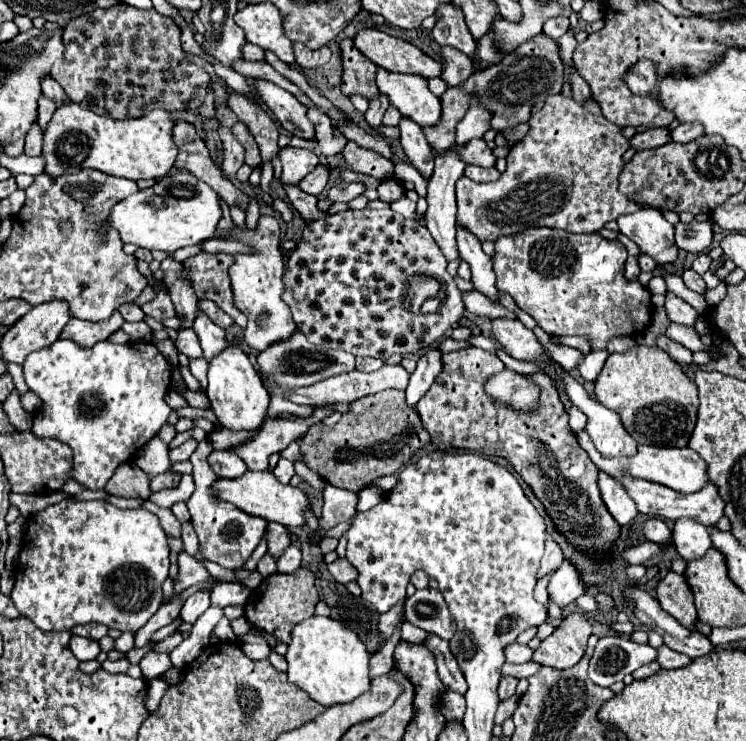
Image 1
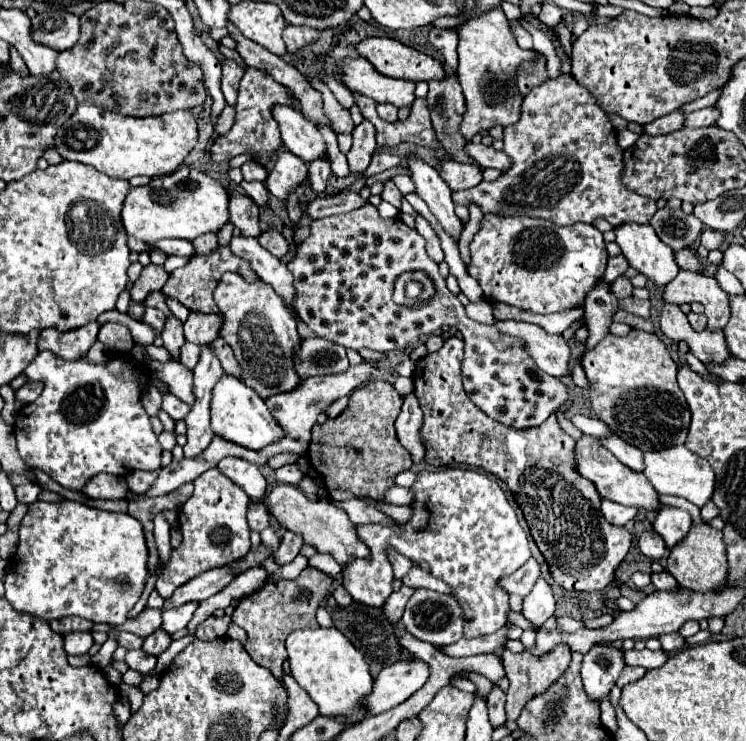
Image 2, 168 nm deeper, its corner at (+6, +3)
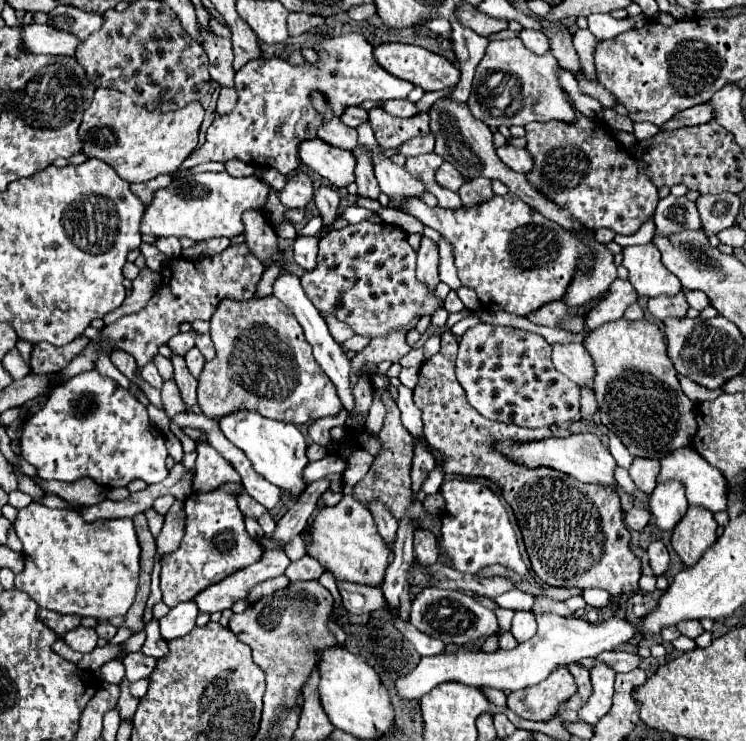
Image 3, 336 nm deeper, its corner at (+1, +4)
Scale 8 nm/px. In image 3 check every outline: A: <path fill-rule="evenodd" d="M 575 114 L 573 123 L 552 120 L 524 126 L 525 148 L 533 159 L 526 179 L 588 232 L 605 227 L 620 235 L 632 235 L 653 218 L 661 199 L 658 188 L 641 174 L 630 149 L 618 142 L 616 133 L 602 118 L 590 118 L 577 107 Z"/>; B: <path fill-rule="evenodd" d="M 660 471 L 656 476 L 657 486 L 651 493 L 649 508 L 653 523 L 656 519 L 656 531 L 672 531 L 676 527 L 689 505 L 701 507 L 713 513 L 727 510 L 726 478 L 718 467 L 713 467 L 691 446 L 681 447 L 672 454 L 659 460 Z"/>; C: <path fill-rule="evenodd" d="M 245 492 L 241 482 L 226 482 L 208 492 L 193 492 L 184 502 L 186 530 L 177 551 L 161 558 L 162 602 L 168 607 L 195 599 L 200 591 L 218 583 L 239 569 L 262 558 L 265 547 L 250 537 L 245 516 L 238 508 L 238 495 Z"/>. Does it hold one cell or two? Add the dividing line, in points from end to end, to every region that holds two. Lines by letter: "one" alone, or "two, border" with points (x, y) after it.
A: one
B: two, border (657, 484), (659, 482), (677, 480), (683, 487), (685, 499), (689, 504)
C: one

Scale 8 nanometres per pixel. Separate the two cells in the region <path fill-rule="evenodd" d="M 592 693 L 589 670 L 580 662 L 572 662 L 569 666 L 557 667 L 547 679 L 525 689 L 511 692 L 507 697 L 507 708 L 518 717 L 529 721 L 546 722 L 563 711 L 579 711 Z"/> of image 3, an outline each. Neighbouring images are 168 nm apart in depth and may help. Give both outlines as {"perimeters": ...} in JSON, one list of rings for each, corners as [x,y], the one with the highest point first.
{"perimeters":[[[[572,662],[572,664],[569,665],[569,668],[574,676],[574,681],[576,682],[576,694],[572,695],[572,698],[568,699],[567,702],[560,703],[557,714],[568,710],[578,712],[592,693],[589,670],[586,670],[586,667],[581,666],[580,662]]],[[[569,666],[557,667],[541,683],[511,692],[507,708],[522,719],[546,722],[557,715],[560,703],[572,698],[576,690]]]]}

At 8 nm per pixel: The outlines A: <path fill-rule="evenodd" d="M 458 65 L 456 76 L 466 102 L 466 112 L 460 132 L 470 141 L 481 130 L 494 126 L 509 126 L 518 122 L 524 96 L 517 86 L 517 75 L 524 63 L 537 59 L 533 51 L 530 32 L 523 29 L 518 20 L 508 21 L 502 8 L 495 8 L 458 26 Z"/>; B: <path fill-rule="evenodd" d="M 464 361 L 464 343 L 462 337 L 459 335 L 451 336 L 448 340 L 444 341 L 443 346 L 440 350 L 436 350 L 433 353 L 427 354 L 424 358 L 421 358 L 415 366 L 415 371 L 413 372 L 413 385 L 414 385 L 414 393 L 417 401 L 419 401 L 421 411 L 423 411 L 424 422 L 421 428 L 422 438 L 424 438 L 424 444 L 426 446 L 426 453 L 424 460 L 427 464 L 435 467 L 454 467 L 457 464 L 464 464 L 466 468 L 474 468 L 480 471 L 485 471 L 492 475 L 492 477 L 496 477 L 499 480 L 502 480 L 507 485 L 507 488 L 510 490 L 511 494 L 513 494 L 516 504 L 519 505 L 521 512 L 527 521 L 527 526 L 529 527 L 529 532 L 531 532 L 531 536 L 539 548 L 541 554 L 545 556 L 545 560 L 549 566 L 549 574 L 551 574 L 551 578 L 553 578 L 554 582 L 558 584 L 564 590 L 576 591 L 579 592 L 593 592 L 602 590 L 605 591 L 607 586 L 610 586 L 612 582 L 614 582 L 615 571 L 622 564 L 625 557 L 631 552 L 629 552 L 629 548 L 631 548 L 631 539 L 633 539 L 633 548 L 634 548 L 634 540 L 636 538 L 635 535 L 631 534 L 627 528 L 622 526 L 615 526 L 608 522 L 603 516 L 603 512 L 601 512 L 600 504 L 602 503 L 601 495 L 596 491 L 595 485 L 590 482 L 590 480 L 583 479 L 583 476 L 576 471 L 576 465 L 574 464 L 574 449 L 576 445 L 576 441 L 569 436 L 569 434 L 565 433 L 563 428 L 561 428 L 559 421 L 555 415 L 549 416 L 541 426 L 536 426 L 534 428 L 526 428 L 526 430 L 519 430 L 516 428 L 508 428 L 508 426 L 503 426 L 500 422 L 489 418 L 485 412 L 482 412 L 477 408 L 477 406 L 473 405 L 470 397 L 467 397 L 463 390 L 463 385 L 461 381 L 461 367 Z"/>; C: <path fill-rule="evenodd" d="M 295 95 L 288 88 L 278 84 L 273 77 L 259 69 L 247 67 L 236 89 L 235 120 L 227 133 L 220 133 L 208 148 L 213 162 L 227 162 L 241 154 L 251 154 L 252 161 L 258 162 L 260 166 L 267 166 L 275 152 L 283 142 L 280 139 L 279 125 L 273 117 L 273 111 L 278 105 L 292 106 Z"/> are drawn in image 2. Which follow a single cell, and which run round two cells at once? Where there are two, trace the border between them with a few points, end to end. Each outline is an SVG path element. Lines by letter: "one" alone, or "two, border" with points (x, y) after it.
A: two, border (509, 21), (508, 26), (516, 42), (523, 48), (531, 49)
B: one
C: one

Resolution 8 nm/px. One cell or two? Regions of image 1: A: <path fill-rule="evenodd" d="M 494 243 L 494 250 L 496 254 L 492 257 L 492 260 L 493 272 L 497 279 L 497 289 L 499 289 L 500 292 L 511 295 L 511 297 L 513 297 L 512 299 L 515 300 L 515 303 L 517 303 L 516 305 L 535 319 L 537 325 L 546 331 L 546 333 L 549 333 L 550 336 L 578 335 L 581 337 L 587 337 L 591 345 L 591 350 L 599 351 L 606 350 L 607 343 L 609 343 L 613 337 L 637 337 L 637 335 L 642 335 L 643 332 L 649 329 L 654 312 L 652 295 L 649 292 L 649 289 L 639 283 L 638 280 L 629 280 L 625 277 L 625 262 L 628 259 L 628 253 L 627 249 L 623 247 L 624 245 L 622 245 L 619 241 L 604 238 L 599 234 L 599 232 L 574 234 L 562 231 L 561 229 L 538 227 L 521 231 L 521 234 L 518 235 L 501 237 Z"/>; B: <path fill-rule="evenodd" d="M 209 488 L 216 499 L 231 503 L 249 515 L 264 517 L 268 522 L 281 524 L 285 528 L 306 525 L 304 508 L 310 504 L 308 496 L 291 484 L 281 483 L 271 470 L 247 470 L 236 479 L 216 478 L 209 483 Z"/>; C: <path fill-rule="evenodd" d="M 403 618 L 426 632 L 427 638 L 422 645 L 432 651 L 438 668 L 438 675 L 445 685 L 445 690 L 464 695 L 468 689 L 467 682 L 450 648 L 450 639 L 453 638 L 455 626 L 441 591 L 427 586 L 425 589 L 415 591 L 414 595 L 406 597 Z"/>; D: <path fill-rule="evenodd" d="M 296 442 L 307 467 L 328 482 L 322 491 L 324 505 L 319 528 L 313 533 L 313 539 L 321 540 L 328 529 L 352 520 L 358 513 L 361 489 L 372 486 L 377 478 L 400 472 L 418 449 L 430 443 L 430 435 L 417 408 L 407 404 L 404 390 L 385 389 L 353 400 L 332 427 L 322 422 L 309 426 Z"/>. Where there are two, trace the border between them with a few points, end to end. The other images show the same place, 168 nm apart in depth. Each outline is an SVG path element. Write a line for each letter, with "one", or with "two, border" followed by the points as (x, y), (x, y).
A: one
B: one
C: two, border (427, 634), (433, 633), (449, 641)
D: two, border (328, 484), (343, 488), (357, 492)

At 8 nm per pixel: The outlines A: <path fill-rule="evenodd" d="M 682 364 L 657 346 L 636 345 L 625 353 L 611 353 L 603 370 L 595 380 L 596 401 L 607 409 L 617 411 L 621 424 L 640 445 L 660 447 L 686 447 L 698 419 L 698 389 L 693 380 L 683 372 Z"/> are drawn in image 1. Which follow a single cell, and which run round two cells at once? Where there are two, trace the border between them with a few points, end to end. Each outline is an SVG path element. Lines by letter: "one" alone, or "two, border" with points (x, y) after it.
A: one

